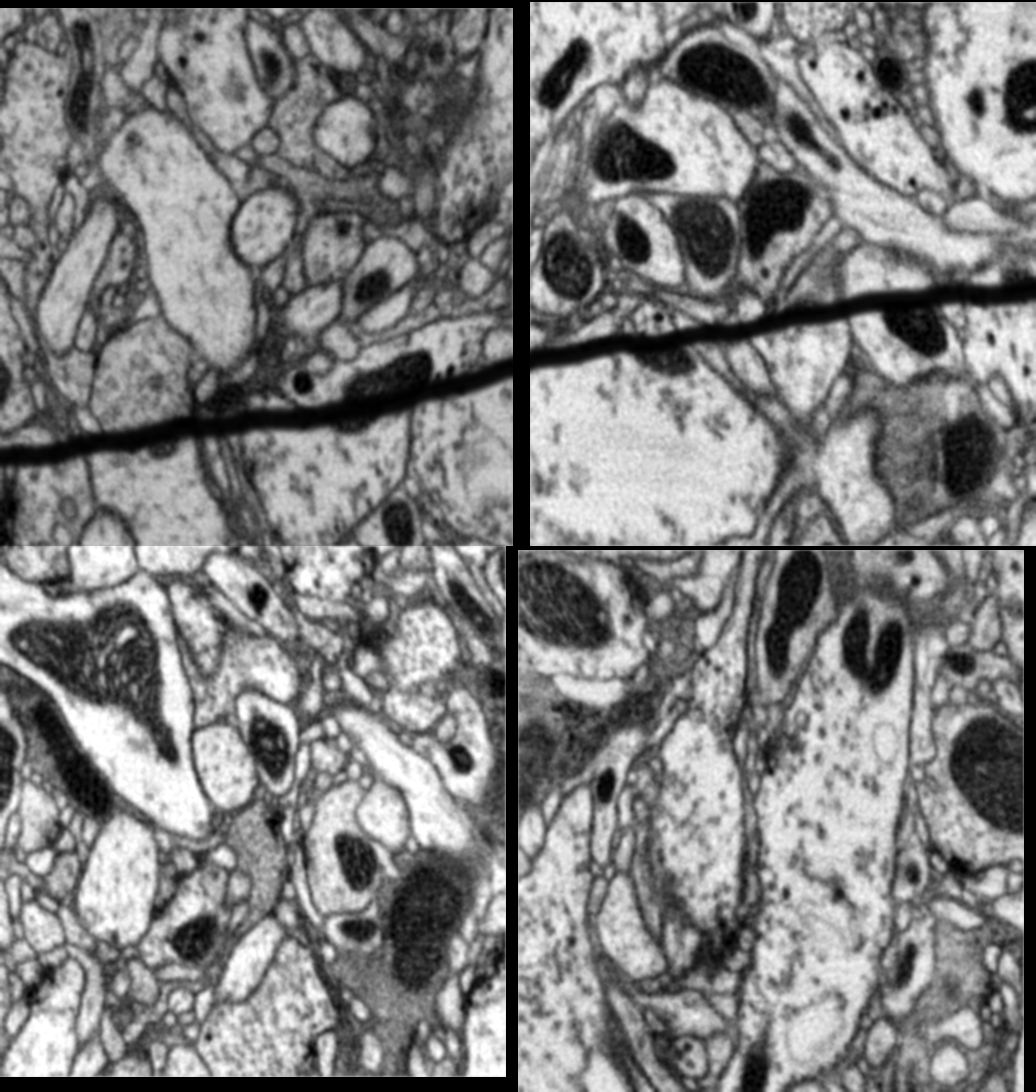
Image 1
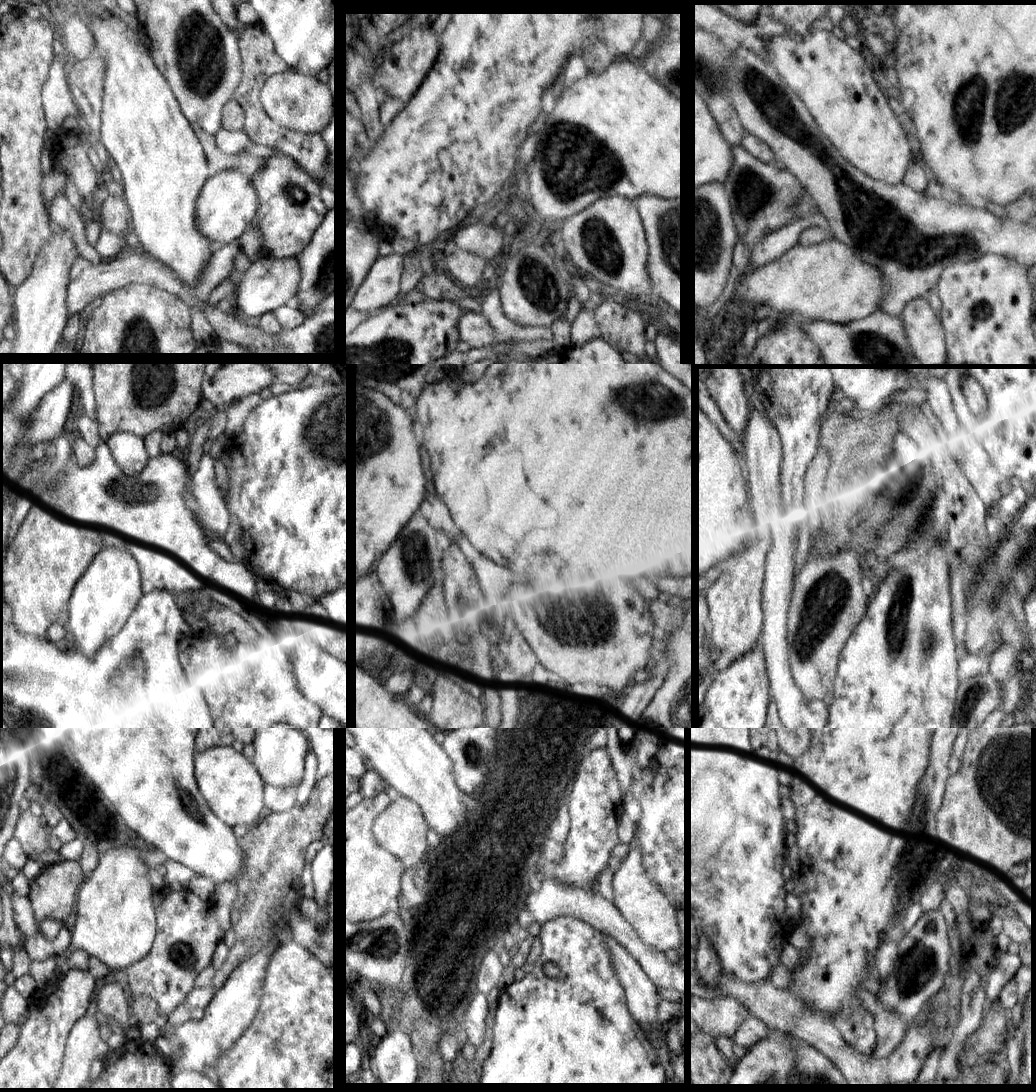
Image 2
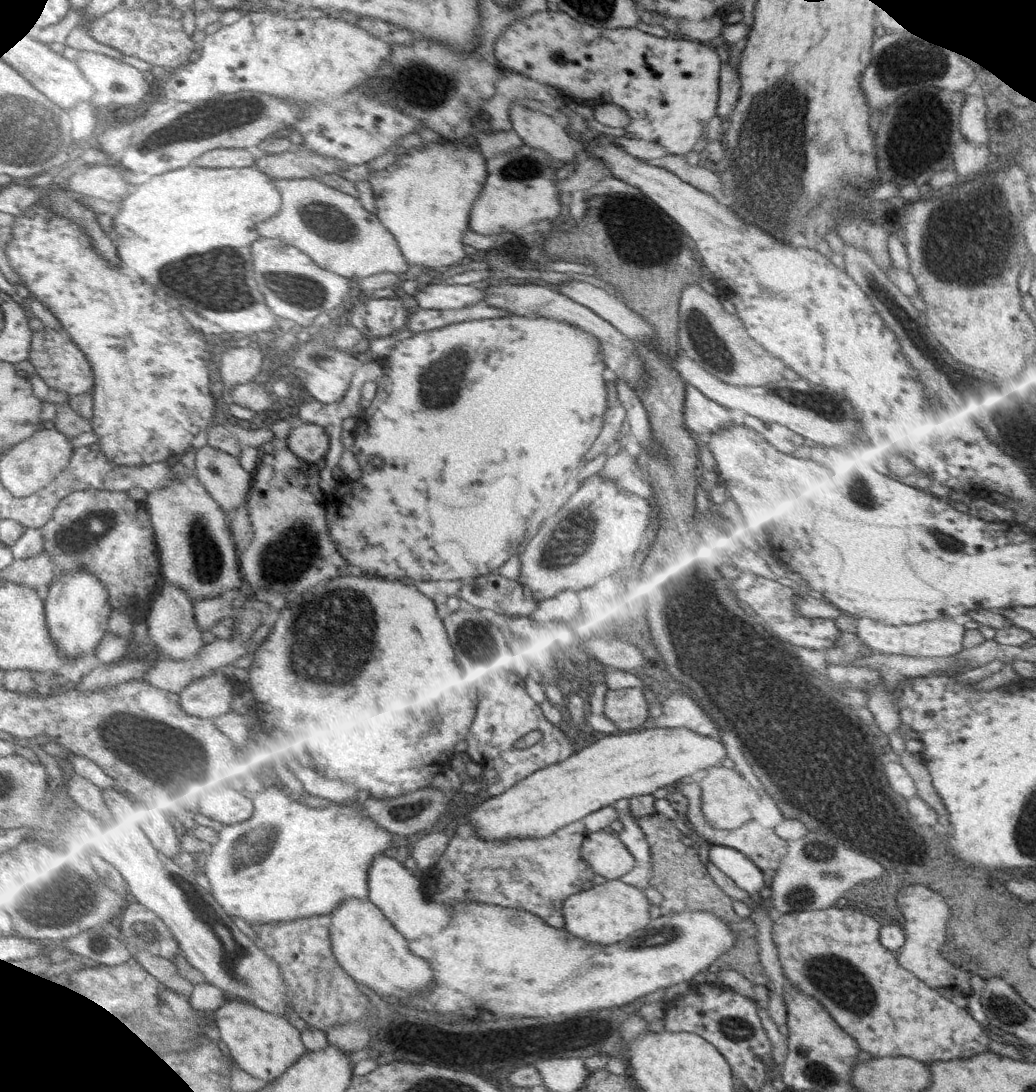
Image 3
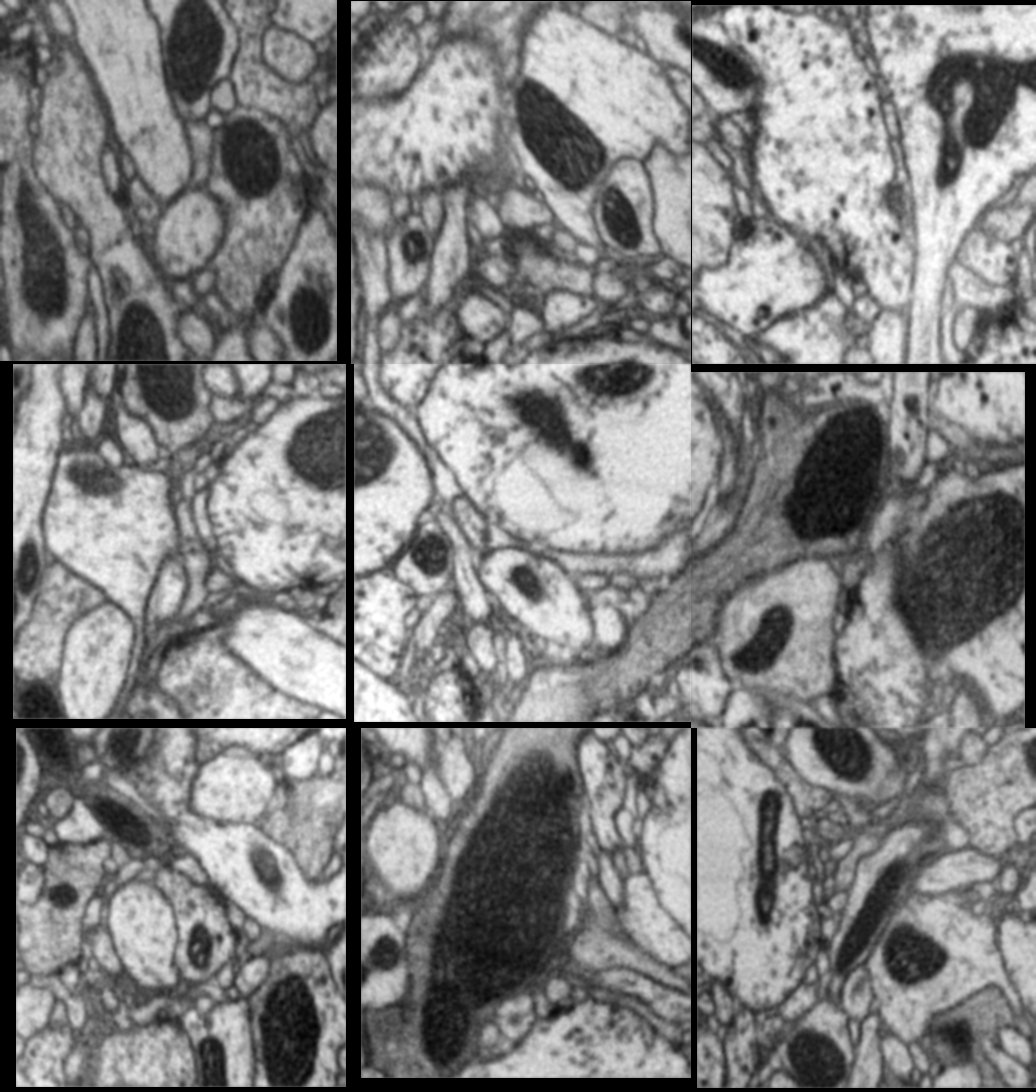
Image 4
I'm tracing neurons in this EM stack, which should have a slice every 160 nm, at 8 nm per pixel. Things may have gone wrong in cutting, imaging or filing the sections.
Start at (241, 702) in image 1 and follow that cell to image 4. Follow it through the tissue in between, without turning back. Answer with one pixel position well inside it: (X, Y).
(301, 761)

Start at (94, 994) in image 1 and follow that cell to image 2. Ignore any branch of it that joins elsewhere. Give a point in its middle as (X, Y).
(84, 1044)

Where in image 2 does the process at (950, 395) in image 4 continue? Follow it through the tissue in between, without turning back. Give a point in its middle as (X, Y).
(987, 304)

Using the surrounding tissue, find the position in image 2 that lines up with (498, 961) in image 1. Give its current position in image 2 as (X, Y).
(527, 964)

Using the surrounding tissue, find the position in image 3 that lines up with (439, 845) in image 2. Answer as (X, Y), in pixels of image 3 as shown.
(755, 767)

